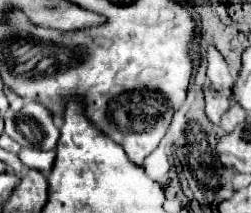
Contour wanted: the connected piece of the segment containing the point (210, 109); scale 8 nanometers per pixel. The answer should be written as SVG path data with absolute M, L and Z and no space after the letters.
M205 85L205 89L203 89L205 91L205 113L211 119L211 123L219 125L223 113L229 111L229 107L234 101L234 95L233 99L225 99L225 95L219 95L217 91L213 92L213 90L215 91L211 85Z

